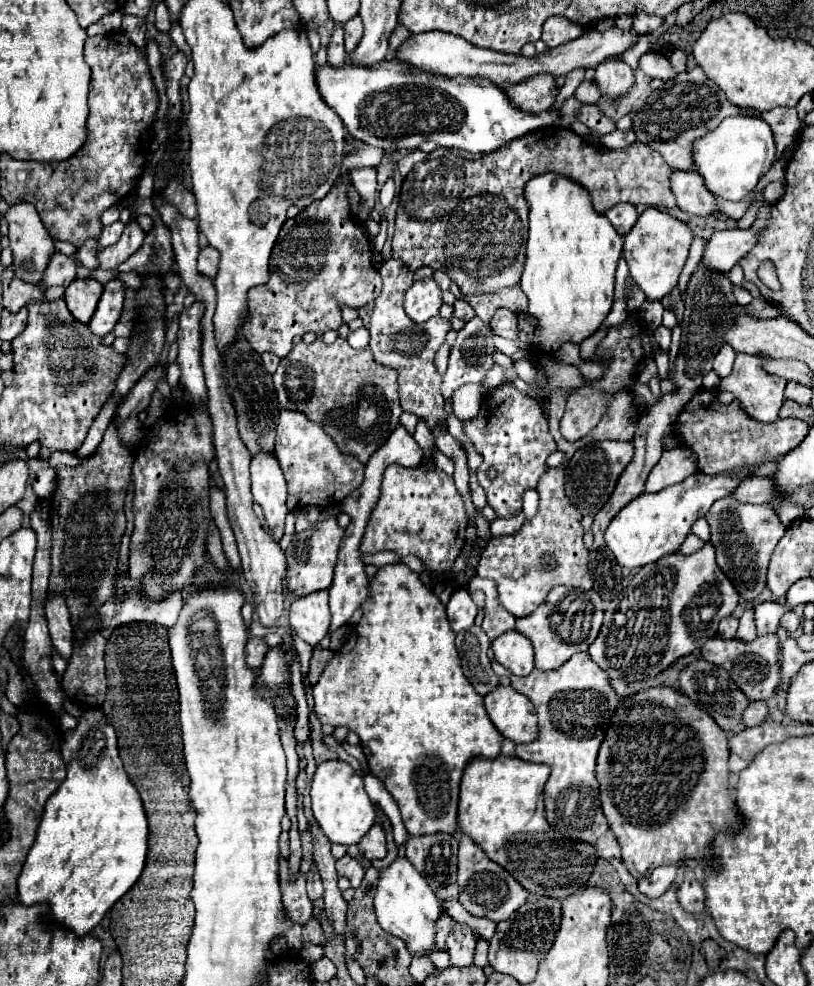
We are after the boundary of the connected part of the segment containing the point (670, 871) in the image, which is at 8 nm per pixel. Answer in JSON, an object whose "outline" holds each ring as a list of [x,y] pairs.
{"outline":[[[662,865],[657,867],[652,873],[639,879],[638,887],[642,893],[648,897],[660,897],[674,881],[678,871],[678,865]]]}

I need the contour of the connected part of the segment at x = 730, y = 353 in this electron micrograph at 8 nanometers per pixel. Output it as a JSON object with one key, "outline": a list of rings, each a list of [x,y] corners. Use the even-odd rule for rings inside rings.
{"outline":[[[722,345],[722,349],[718,351],[716,359],[714,359],[714,371],[718,377],[726,377],[732,371],[732,363],[734,363],[734,349],[730,349],[730,345]]]}

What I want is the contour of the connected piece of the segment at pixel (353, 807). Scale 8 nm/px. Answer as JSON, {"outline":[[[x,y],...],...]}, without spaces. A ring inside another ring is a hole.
{"outline":[[[328,759],[318,763],[310,783],[310,799],[312,799],[314,817],[320,829],[324,831],[324,835],[332,843],[342,843],[342,845],[358,843],[360,837],[374,825],[376,811],[374,811],[374,803],[368,799],[364,791],[362,775],[342,759]]]}

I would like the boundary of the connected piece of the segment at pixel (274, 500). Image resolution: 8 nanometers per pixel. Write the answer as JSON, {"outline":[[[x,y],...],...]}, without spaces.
{"outline":[[[262,451],[252,457],[250,479],[254,503],[262,507],[266,525],[272,529],[272,537],[280,541],[284,535],[284,517],[288,513],[288,507],[286,507],[286,479],[274,453]]]}

